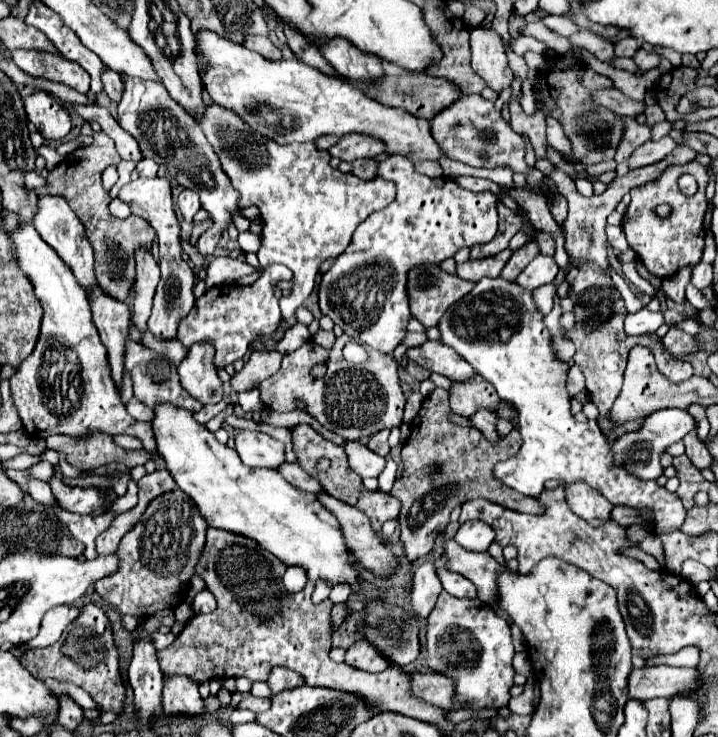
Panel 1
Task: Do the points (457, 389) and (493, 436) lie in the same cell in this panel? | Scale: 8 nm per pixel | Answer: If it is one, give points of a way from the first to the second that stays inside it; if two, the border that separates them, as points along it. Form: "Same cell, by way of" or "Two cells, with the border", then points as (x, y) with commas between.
Two cells, with the border (468, 418), (473, 413), (476, 413), (476, 410), (484, 408), (493, 408), (498, 410), (500, 418)

